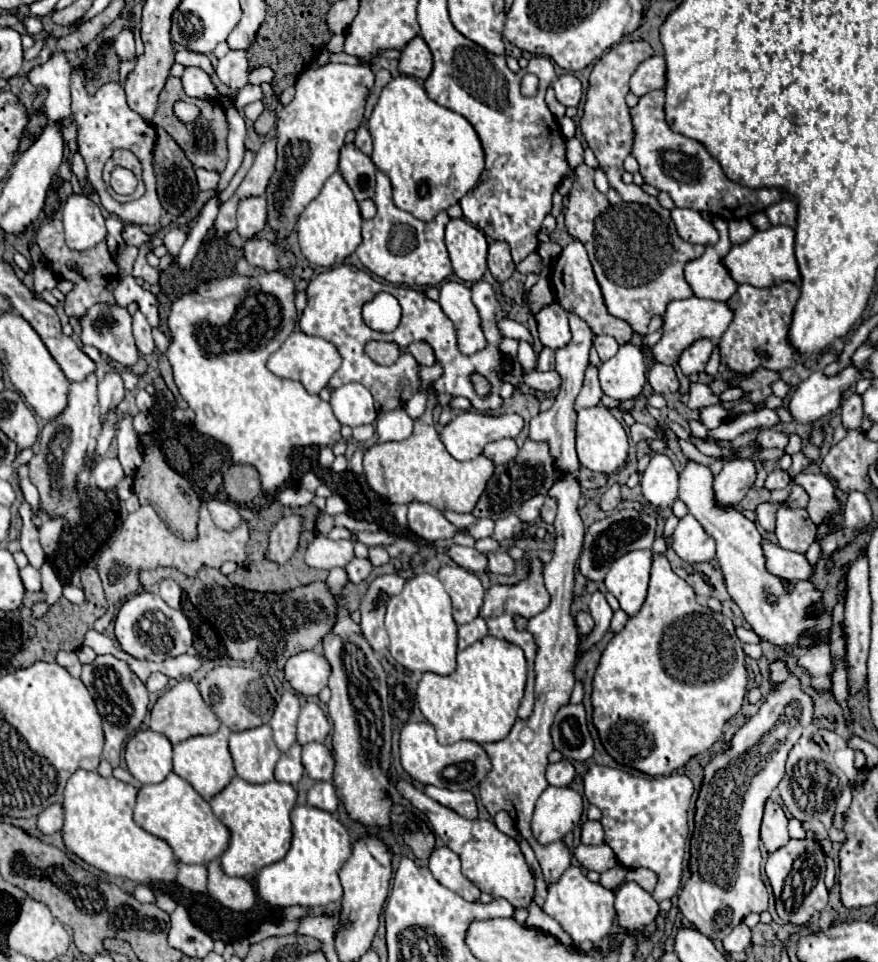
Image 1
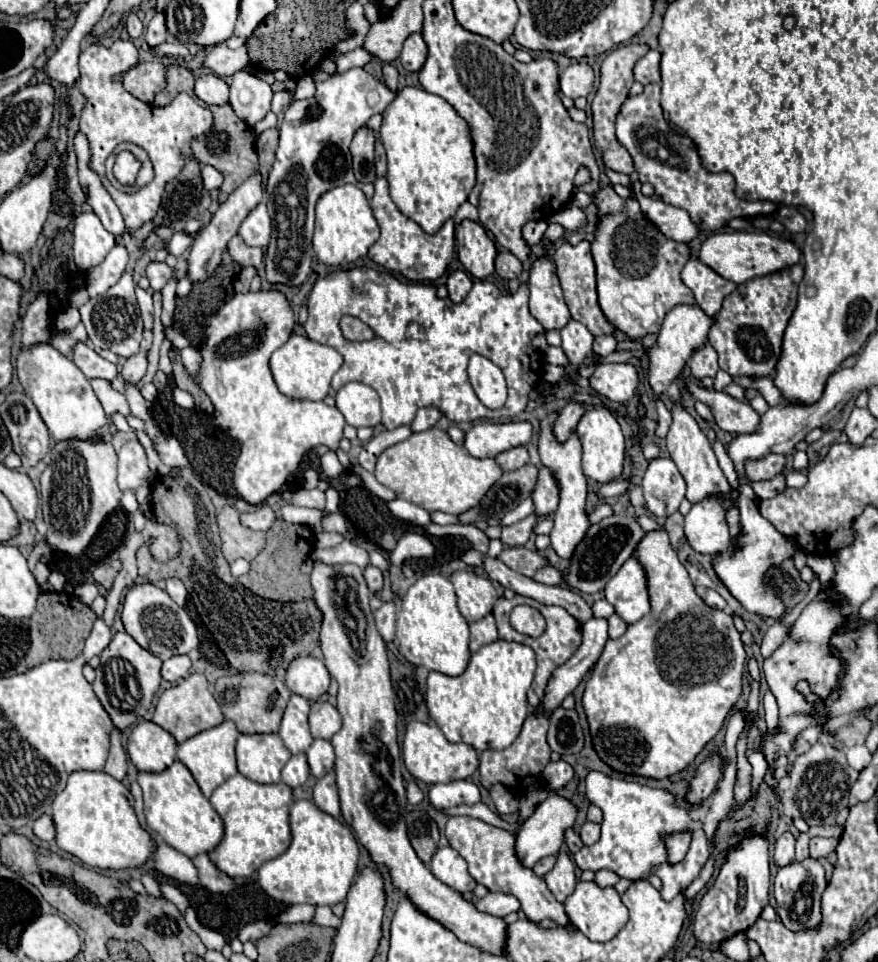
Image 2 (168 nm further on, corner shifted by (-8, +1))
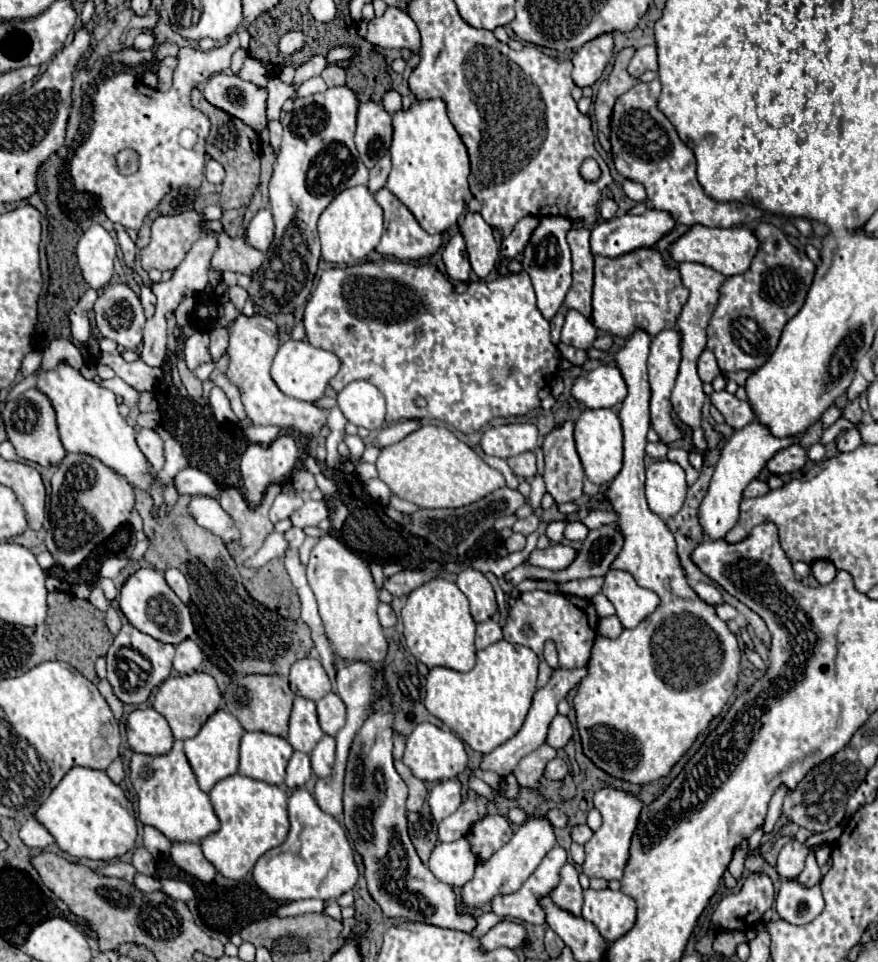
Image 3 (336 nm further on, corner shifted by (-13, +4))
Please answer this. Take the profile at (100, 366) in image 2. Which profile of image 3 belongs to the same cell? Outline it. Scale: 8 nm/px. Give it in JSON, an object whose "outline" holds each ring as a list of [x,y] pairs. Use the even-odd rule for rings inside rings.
{"outline":[[[102,354],[102,358],[98,360],[102,364],[108,364],[116,376],[120,376],[126,384],[130,384],[132,388],[140,390],[140,392],[152,392],[156,386],[156,378],[162,374],[160,368],[152,368],[148,364],[144,364],[142,360],[138,362],[126,362],[120,354],[112,356],[112,354]]]}

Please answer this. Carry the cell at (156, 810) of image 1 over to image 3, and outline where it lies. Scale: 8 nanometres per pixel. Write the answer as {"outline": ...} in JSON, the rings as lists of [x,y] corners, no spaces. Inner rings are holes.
{"outline":[[[180,740],[174,742],[170,752],[160,756],[134,752],[128,770],[130,770],[130,782],[138,794],[138,820],[142,824],[154,826],[170,842],[200,844],[200,840],[208,836],[208,832],[216,832],[216,824],[220,822],[212,812],[208,794],[202,792],[196,782],[196,776],[188,764]]]}

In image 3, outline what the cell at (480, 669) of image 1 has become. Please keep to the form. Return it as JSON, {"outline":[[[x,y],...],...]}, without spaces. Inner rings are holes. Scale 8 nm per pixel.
{"outline":[[[500,640],[476,654],[474,670],[462,674],[432,668],[426,680],[426,708],[440,718],[464,744],[482,754],[508,742],[522,728],[536,692],[539,658],[526,646]]]}

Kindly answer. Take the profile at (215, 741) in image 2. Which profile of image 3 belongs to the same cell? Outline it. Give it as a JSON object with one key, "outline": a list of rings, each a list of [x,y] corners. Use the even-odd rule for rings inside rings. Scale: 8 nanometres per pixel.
{"outline":[[[220,708],[206,720],[206,724],[198,732],[198,736],[184,740],[184,752],[188,756],[188,762],[194,770],[194,774],[196,774],[198,786],[204,792],[210,792],[210,788],[218,780],[228,778],[228,776],[238,772],[238,746],[240,746],[240,738],[242,738],[244,732],[246,730],[238,722],[238,718],[234,718],[230,712],[224,712]]]}

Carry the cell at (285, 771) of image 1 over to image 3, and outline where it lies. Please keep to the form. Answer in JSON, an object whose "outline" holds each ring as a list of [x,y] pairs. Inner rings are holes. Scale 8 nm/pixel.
{"outline":[[[294,752],[288,768],[286,768],[286,786],[288,788],[300,788],[306,784],[306,780],[312,776],[310,756],[304,752]]]}

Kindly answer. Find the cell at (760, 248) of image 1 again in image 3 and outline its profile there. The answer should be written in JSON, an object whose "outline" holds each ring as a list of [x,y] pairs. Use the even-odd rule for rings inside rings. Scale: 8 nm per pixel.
{"outline":[[[694,224],[688,228],[686,234],[682,234],[676,242],[668,246],[668,254],[674,262],[698,262],[708,268],[714,268],[716,272],[722,272],[724,276],[734,276],[748,270],[756,248],[758,240],[748,228],[708,228],[702,224]]]}

